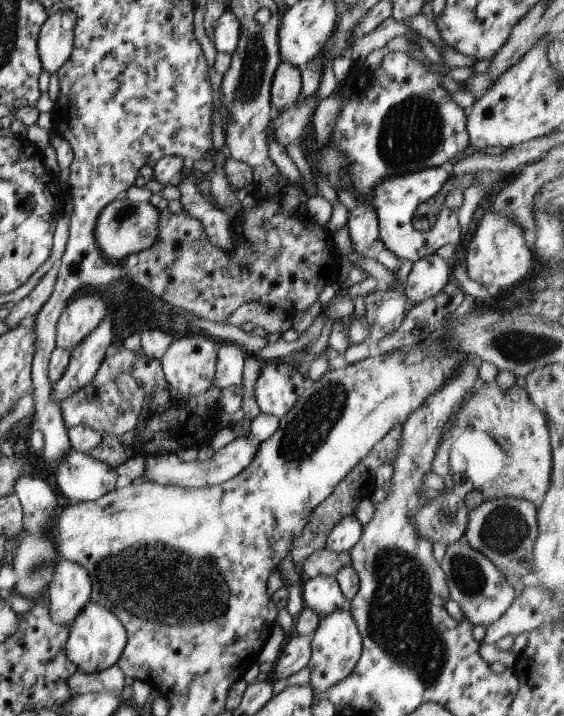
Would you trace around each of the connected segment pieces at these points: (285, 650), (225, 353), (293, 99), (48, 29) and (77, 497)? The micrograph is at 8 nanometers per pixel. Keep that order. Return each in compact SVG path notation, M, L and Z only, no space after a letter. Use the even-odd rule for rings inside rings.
M293 632L283 644L276 659L275 672L278 680L288 679L308 666L311 658L311 636Z
M222 342L217 353L216 370L212 387L224 390L244 384L243 368L247 352L234 342Z
M281 62L271 88L272 117L275 118L280 111L296 104L300 97L301 70L288 62Z
M56 12L46 19L37 42L42 72L56 74L62 65L73 59L76 22L74 12Z
M70 449L56 464L56 484L70 502L98 500L116 488L117 471L88 453Z

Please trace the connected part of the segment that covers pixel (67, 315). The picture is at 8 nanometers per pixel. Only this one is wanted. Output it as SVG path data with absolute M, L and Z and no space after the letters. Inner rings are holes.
M86 294L71 300L60 315L56 332L56 348L76 350L100 326L106 316L106 304L98 294Z

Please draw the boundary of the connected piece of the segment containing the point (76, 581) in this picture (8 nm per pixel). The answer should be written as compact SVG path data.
M61 559L54 568L54 578L44 590L50 618L56 626L70 626L90 601L92 582L88 570L80 564Z

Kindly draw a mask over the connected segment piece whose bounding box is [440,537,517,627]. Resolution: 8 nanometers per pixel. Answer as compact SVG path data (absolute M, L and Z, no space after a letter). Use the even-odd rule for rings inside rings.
M465 537L449 544L440 560L440 566L446 576L450 596L457 601L464 616L472 626L490 626L508 610L517 592L507 587L507 576L484 556L474 550Z

